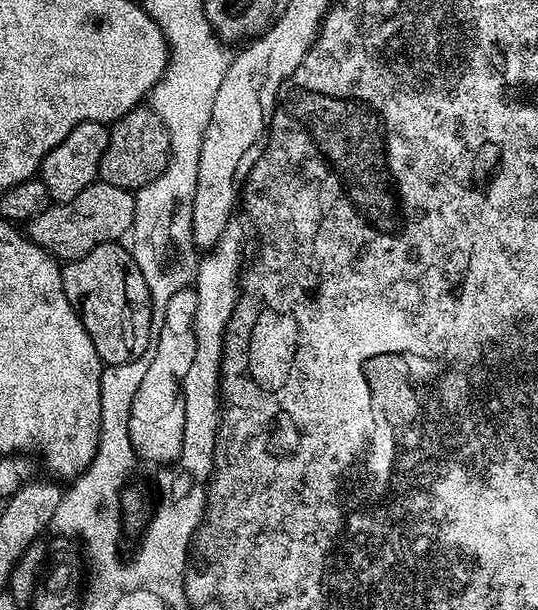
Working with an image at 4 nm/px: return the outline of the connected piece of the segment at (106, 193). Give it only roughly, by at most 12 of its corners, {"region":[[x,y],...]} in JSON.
{"region":[[97,182],[49,203],[26,235],[57,260],[123,241],[135,195]]}

